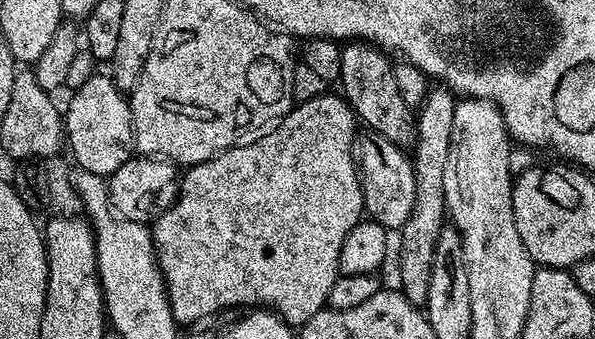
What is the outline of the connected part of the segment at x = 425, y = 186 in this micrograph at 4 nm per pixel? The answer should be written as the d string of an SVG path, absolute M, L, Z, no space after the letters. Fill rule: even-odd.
M435 85L430 88L423 102L418 108L415 126L413 128L413 162L415 165L415 200L413 213L409 213L409 221L401 229L403 235L399 239L399 283L404 297L416 305L426 304L429 293L429 277L433 265L433 249L437 249L437 237L441 229L448 222L447 202L445 201L445 165L449 162L449 141L453 133L453 109L457 96L446 85Z

